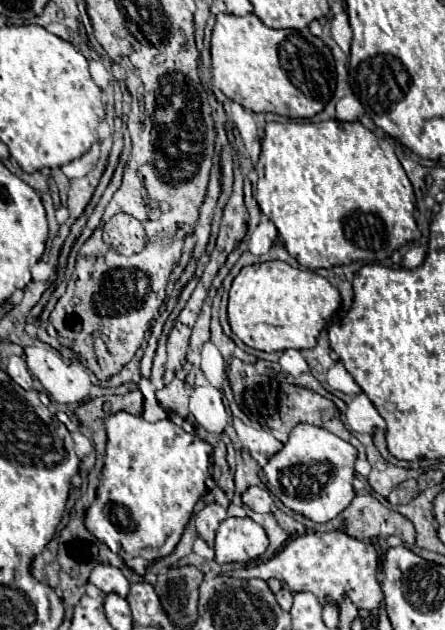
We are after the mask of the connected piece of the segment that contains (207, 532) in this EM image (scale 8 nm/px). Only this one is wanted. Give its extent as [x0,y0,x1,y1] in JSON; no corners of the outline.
[194,503,226,545]

